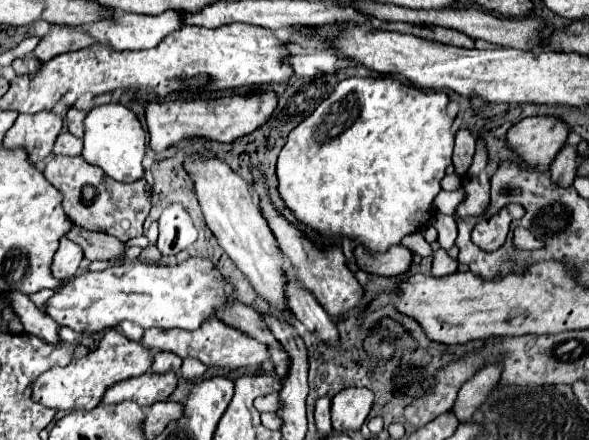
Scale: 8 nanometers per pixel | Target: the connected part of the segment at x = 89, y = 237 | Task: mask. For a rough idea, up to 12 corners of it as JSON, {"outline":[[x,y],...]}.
{"outline":[[72,223],[66,237],[78,243],[84,257],[112,259],[124,255],[124,245]]}

